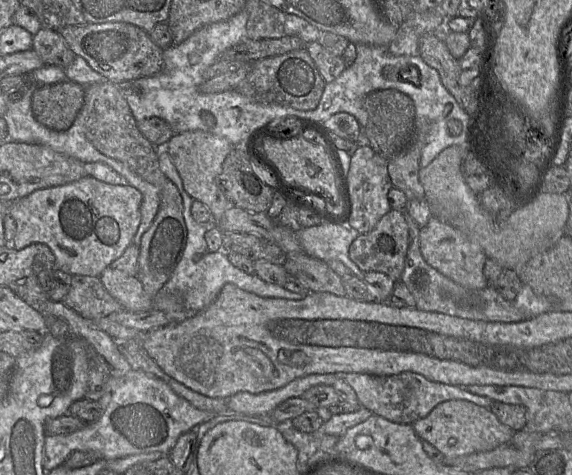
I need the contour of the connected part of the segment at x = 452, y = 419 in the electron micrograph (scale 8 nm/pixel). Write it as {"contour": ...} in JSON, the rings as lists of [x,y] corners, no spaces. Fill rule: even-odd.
{"contour":[[[461,399],[438,404],[426,417],[415,421],[412,427],[421,440],[429,442],[446,458],[490,451],[509,441],[515,433],[502,424],[489,408]]]}

